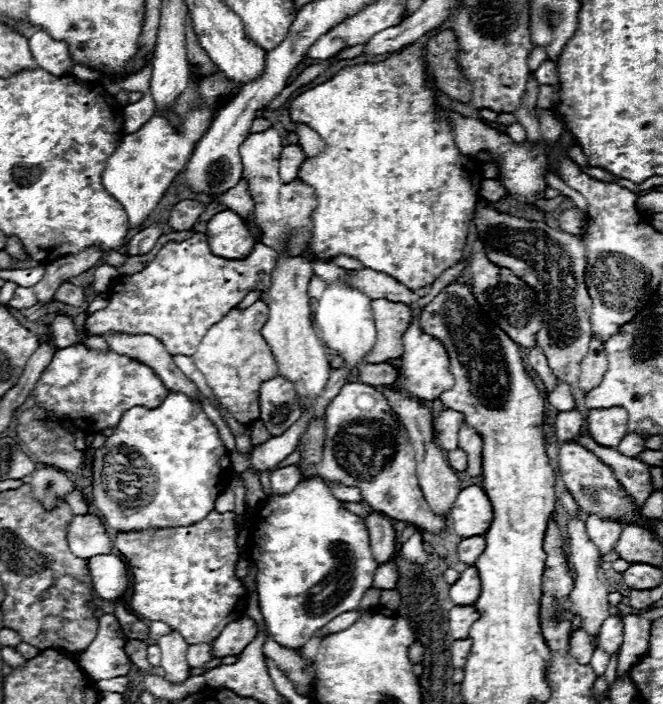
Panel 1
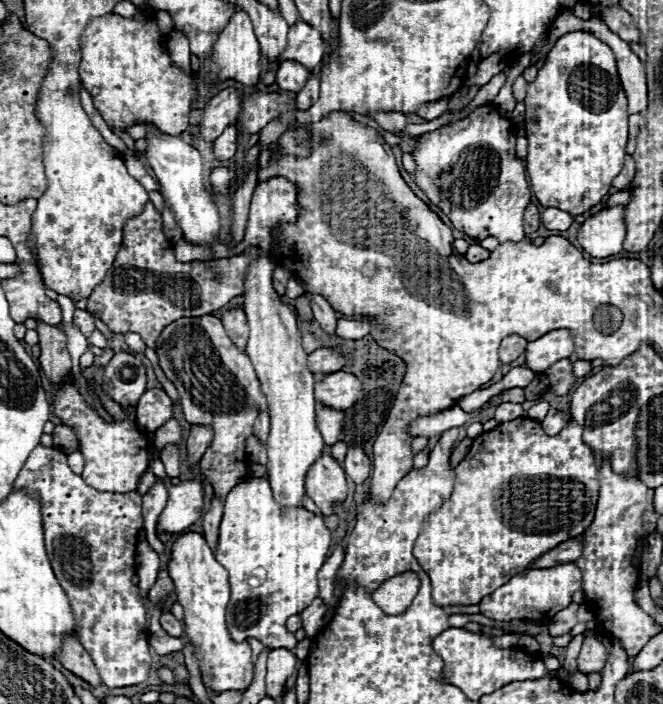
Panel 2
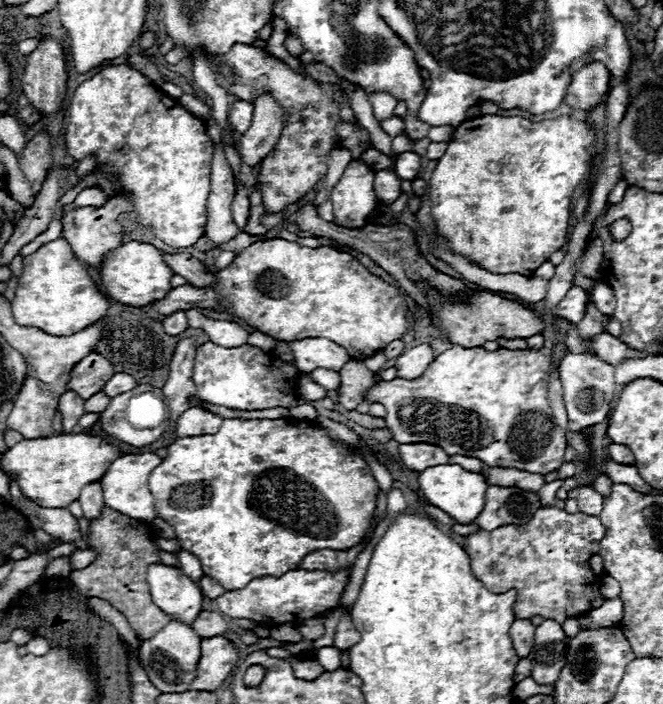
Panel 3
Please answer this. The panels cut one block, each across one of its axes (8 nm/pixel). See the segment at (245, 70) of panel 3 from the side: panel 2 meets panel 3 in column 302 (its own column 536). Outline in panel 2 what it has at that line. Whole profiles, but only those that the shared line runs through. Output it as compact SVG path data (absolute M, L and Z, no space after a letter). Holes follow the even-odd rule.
M586 30L566 32L548 52L544 66L538 70L536 80L528 86L524 104L528 138L526 170L536 198L544 208L560 208L570 212L572 216L588 212L608 194L608 190L612 188L612 180L622 170L626 156L626 96L620 86L616 58L610 46Z

